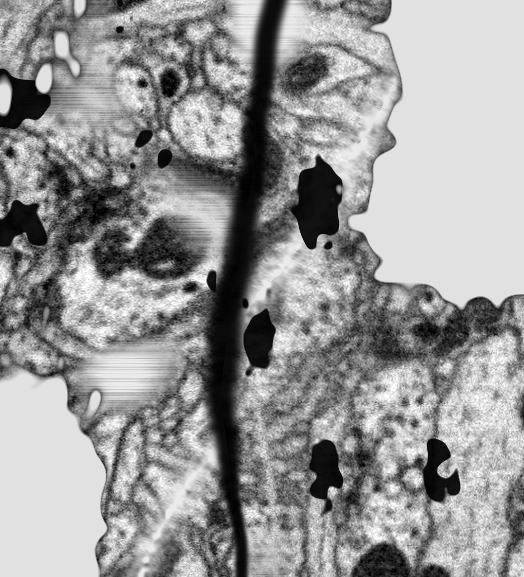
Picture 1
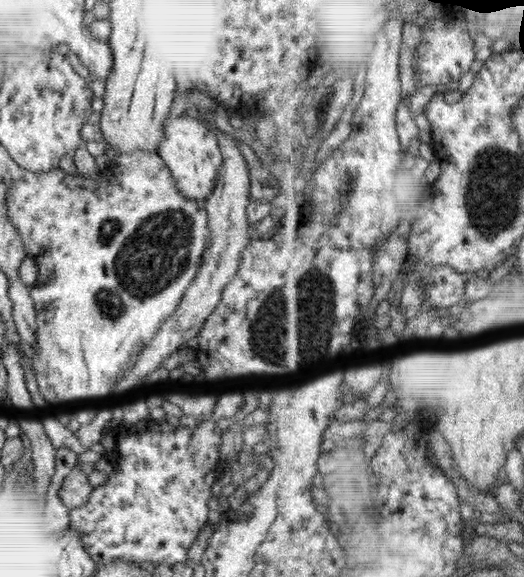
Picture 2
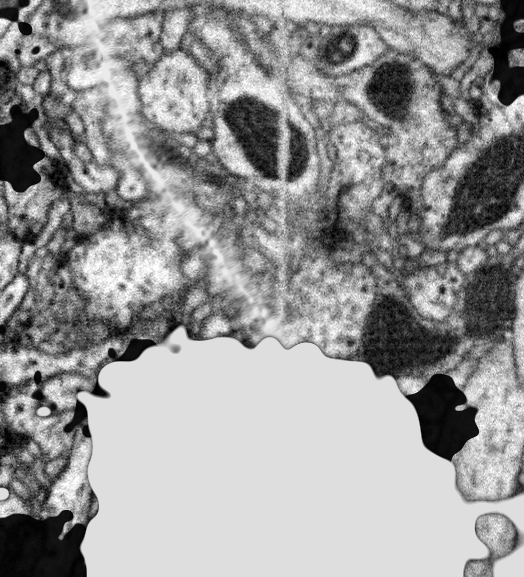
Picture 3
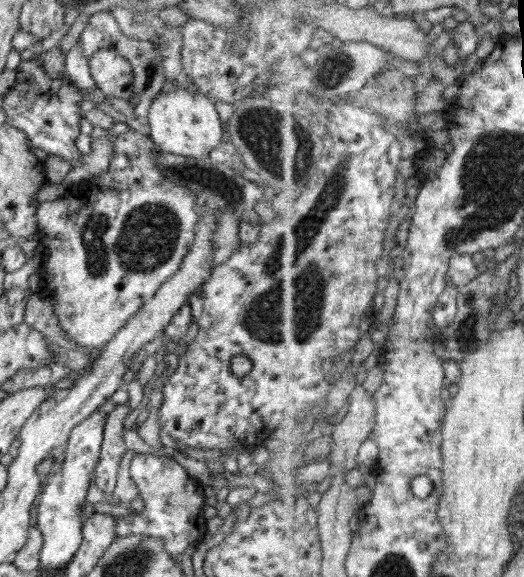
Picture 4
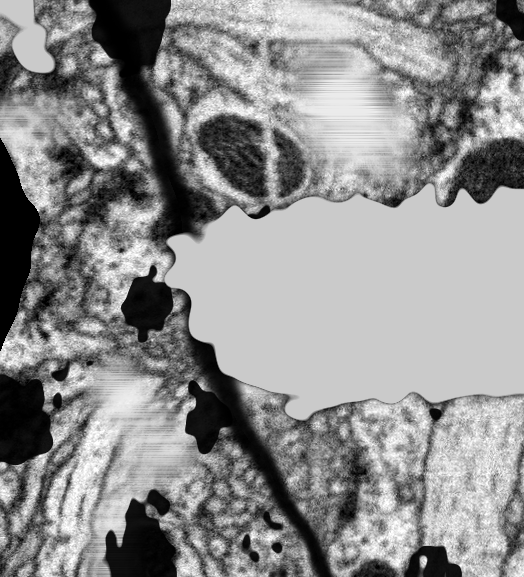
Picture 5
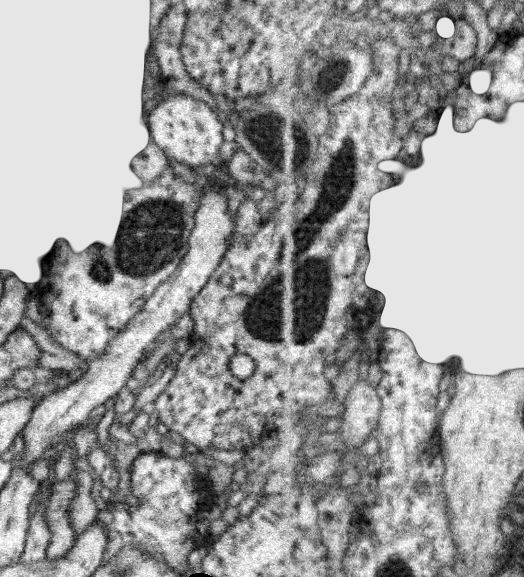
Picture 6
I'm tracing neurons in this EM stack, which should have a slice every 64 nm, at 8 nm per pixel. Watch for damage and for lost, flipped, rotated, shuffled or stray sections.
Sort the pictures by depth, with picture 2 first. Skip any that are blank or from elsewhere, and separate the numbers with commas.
2, 6, 4, 1, 5, 3

